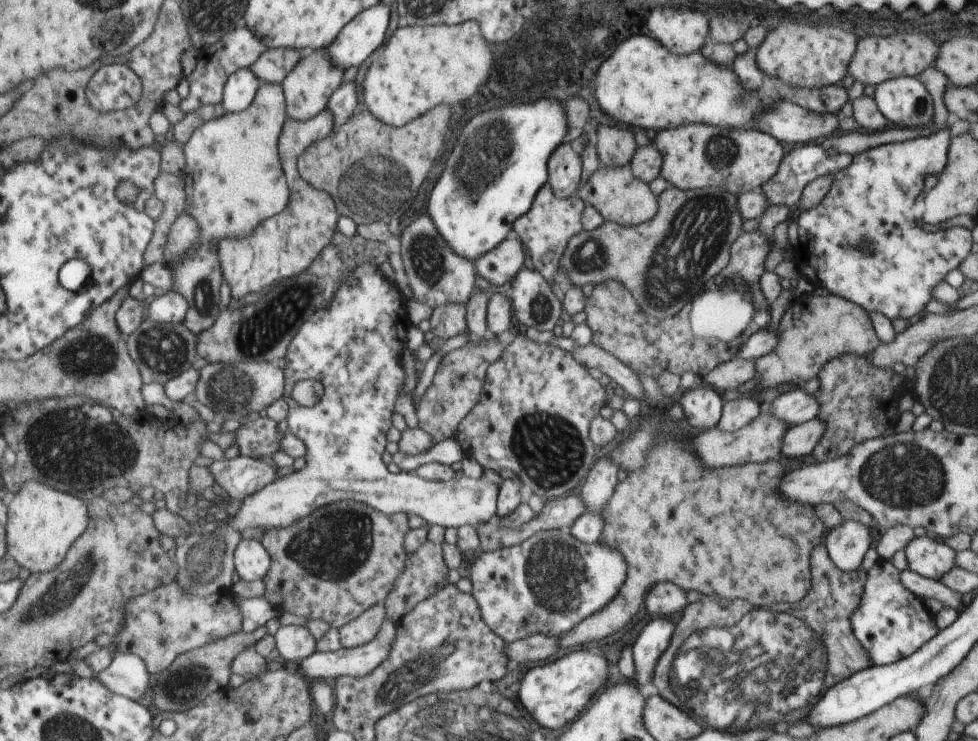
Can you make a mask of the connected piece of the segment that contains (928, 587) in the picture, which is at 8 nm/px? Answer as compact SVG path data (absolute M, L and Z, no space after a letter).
M909 569L902 572L902 582L919 598L938 600L944 604L944 608L956 610L962 601L960 592L951 590L941 581L925 578Z

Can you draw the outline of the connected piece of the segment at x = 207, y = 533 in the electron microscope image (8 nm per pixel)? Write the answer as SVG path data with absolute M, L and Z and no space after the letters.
M212 521L203 522L203 525L188 537L177 549L177 562L180 566L178 582L184 590L196 596L211 596L220 590L234 586L235 553L242 543L242 532L223 526Z

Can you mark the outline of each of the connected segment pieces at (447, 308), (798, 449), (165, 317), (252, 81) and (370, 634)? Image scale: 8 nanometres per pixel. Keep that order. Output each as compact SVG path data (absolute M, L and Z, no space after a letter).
M451 304L438 306L433 309L429 319L431 331L436 337L436 342L442 342L466 332L466 305Z
M818 417L794 426L787 431L783 439L782 453L790 458L808 456L813 453L824 432L826 432L826 423L818 420Z
M173 290L151 303L149 316L162 324L184 324L188 310L190 310L188 298Z
M251 68L240 70L239 73L234 74L228 80L228 85L224 90L224 100L221 103L226 115L248 110L254 104L263 84L260 76L256 76Z
M384 603L372 606L366 613L340 628L343 647L352 649L367 645L378 636L387 619L387 608Z

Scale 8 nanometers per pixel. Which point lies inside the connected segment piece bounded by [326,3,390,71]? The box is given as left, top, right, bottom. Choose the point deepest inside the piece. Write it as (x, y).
(368, 30)

